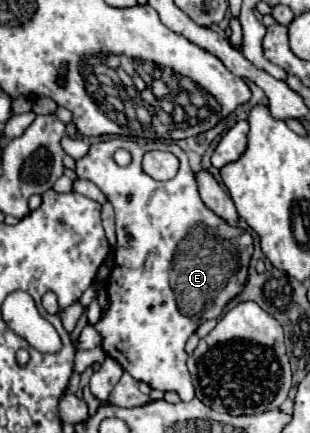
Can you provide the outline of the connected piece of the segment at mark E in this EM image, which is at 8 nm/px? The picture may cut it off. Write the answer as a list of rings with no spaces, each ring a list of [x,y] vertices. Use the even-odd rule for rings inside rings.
[[[111,138],[111,140],[103,140],[103,142],[97,142],[97,144],[91,144],[89,148],[89,154],[81,160],[77,160],[77,168],[75,168],[77,176],[81,180],[91,180],[93,184],[97,184],[101,188],[101,192],[107,196],[107,200],[113,204],[115,208],[115,218],[117,218],[117,238],[119,238],[119,246],[117,246],[117,252],[115,252],[115,266],[107,278],[107,294],[109,294],[109,302],[111,302],[111,308],[103,314],[103,318],[95,324],[97,332],[103,336],[103,352],[107,356],[111,356],[113,360],[117,360],[125,372],[129,372],[135,380],[139,382],[145,382],[149,384],[151,388],[157,388],[157,390],[173,390],[179,394],[179,398],[183,402],[189,402],[193,400],[193,384],[191,384],[191,376],[189,376],[189,370],[187,370],[187,354],[185,354],[185,342],[187,338],[197,330],[197,326],[207,320],[207,318],[219,318],[223,314],[223,308],[227,306],[227,302],[237,296],[243,286],[245,286],[245,280],[247,280],[247,266],[249,266],[249,258],[251,258],[251,252],[253,252],[253,240],[247,232],[243,232],[241,228],[231,228],[227,222],[221,222],[221,218],[217,218],[203,202],[201,202],[201,196],[199,196],[199,190],[197,190],[197,180],[195,180],[195,174],[193,170],[189,168],[189,160],[187,160],[187,154],[177,146],[177,144],[163,144],[163,142],[153,142],[153,140],[145,140],[145,142],[139,142],[135,138]],[[119,148],[125,148],[131,152],[133,160],[127,168],[121,168],[117,166],[117,162],[113,160],[113,154],[115,150]],[[149,150],[167,150],[167,152],[173,152],[177,158],[179,158],[179,172],[175,178],[167,180],[167,182],[157,182],[153,180],[151,176],[147,176],[143,170],[141,170],[141,158],[145,152]]]

